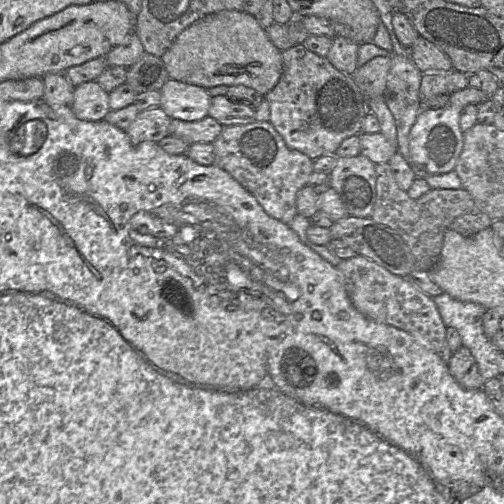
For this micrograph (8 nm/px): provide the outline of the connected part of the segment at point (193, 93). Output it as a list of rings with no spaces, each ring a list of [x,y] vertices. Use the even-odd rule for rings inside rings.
[[[169,78],[160,93],[160,107],[171,119],[194,122],[208,116],[212,97],[203,87]]]

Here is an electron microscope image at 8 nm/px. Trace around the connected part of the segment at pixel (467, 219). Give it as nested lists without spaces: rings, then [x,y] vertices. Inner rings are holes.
[[[379,163],[375,164],[375,172],[376,172],[376,201],[375,205],[373,208],[373,212],[371,214],[371,219],[373,219],[375,222],[383,224],[388,226],[389,228],[393,229],[396,233],[398,233],[404,242],[408,245],[414,259],[415,259],[415,264],[416,264],[416,270],[422,270],[422,271],[430,271],[438,262],[442,246],[443,246],[443,240],[444,240],[444,234],[448,230],[455,231],[459,234],[461,234],[464,237],[469,237],[474,234],[477,234],[478,232],[490,227],[491,223],[493,220],[485,213],[483,212],[478,205],[475,203],[473,200],[472,196],[467,192],[465,189],[432,189],[428,191],[426,194],[423,196],[419,197],[418,199],[412,199],[408,193],[404,190],[402,190],[399,185],[397,184],[397,181],[393,175],[392,169],[389,165],[389,163]]]

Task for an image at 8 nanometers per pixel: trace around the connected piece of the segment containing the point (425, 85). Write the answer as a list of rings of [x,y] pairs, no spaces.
[[[455,69],[423,73],[420,85],[421,102],[436,95],[450,95],[467,87],[469,76]]]

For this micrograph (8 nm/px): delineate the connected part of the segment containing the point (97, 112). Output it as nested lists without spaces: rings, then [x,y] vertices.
[[[97,81],[83,83],[75,87],[70,107],[80,120],[101,121],[110,111],[109,93]]]

